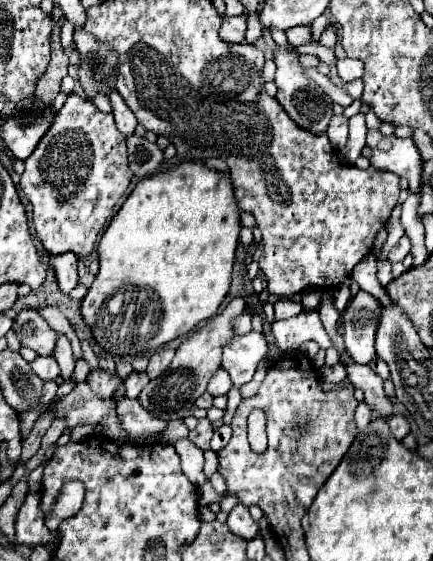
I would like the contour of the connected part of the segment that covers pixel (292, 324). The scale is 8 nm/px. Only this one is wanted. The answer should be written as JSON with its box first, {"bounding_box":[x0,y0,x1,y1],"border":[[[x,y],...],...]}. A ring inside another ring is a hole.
{"bounding_box":[272,310,336,352],"border":[[[302,310],[298,316],[288,320],[276,320],[272,324],[272,334],[276,338],[276,346],[284,352],[300,348],[302,342],[314,340],[320,348],[336,348],[330,336],[326,334],[320,316],[316,310]]]}

